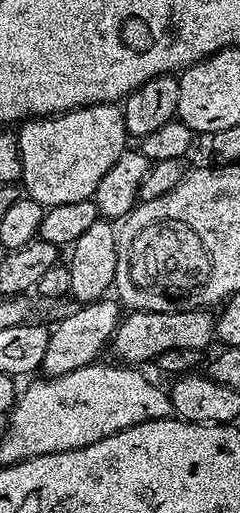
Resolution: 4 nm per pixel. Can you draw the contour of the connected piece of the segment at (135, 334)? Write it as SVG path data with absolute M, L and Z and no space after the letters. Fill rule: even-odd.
M208 309L176 310L175 312L151 312L134 310L122 317L120 325L113 334L111 350L118 354L125 364L152 363L161 353L175 348L205 350L208 342L215 338L215 318Z

